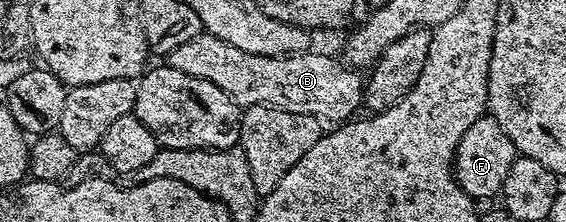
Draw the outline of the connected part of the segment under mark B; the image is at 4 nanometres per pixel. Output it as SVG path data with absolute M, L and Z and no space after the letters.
M201 33L193 37L193 41L185 41L185 45L177 45L177 49L173 49L170 53L169 65L173 69L179 69L181 73L187 73L189 77L199 77L217 85L217 89L224 91L240 109L276 107L279 111L314 115L320 121L326 121L328 124L331 122L331 125L339 125L350 120L356 114L354 111L363 107L364 76L358 70L350 69L342 62L339 64L337 60L330 59L327 55L311 54L261 57L253 53L244 53L241 49L233 49L233 45L225 41Z

